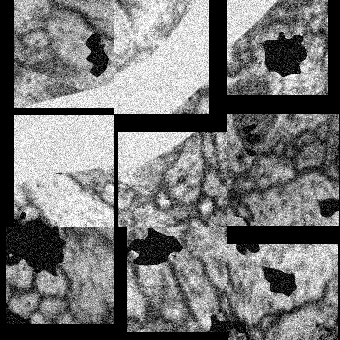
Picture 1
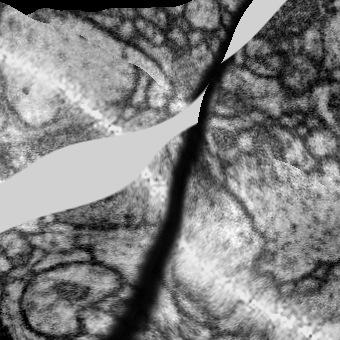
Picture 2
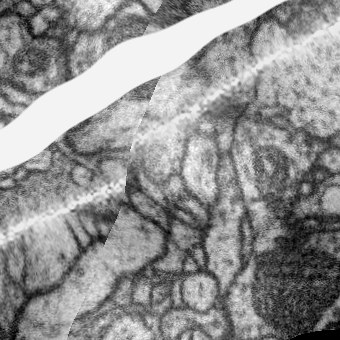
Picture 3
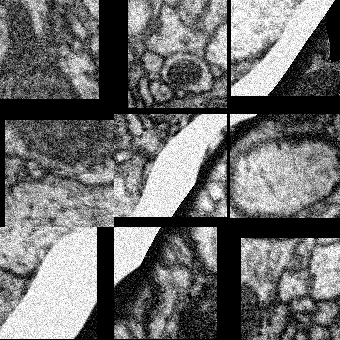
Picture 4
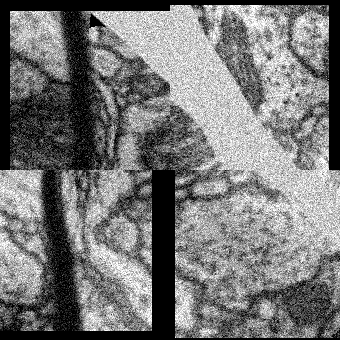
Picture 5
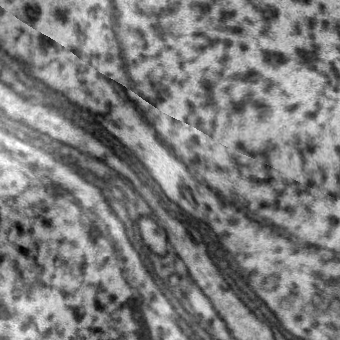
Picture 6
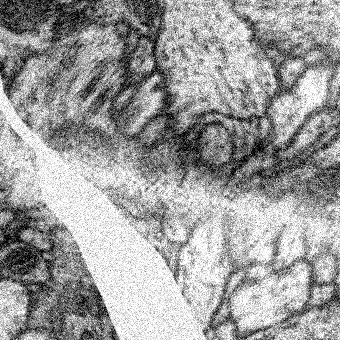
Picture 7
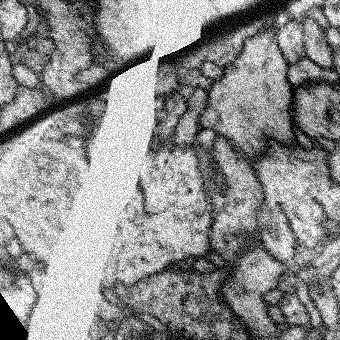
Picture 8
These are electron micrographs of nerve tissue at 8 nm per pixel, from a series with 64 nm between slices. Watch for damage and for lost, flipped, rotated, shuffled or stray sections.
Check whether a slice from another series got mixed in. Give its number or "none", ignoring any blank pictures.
6

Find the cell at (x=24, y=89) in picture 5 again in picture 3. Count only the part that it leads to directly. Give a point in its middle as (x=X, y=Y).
(x=47, y=240)

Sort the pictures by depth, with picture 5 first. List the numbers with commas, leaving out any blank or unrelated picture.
5, 4, 7, 1, 8, 2, 3

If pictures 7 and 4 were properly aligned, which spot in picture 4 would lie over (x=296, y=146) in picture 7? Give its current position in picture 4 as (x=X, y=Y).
(x=141, y=302)

